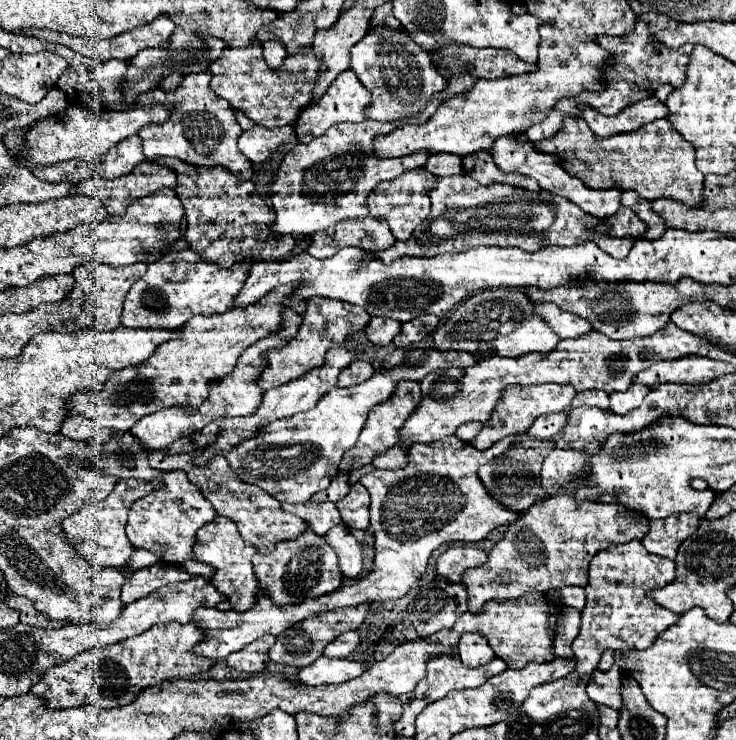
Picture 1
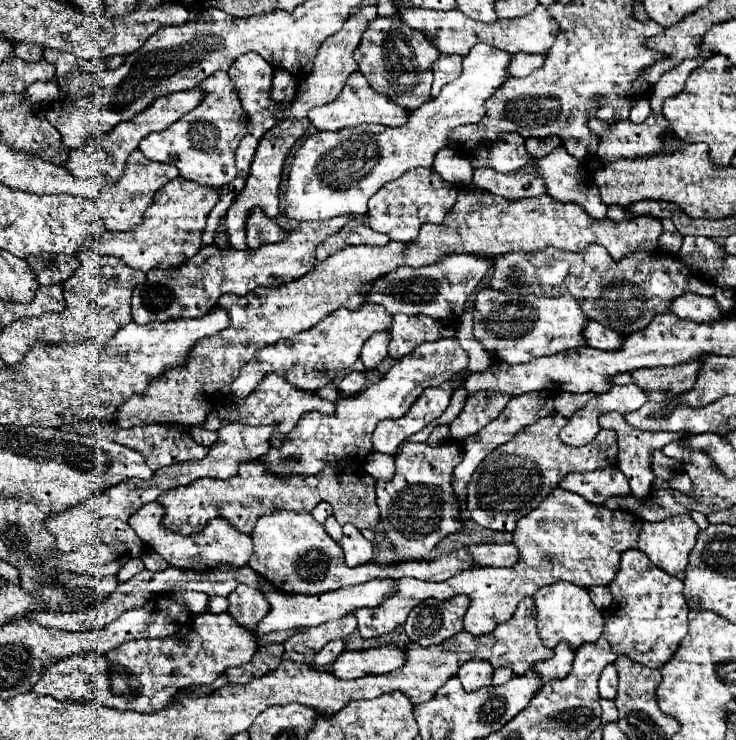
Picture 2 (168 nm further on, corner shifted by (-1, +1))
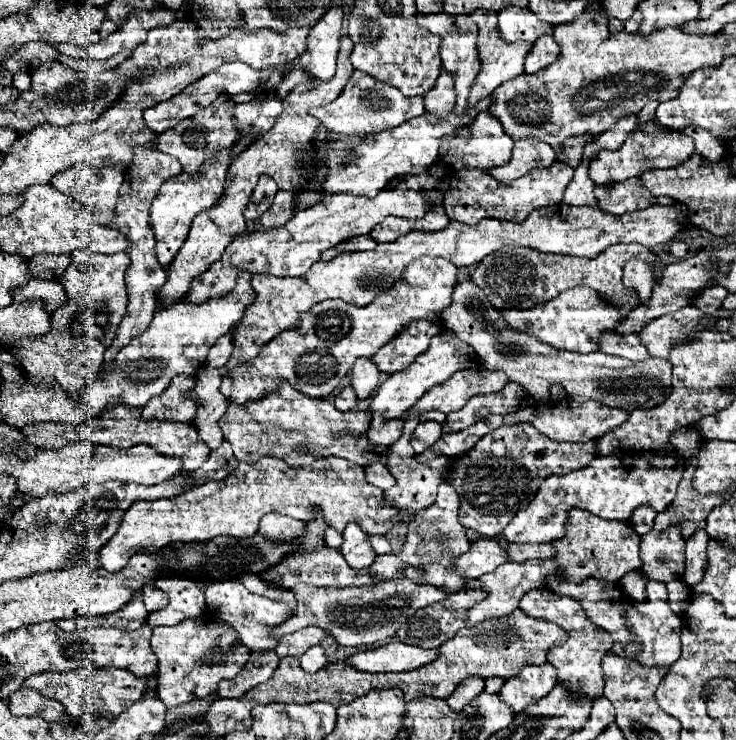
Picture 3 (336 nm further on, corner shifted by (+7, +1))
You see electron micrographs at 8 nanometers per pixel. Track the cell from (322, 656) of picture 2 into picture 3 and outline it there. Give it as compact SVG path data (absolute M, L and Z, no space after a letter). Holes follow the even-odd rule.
M315 645L311 647L305 655L301 655L301 667L307 671L307 673L315 673L319 671L321 667L327 665L327 655L325 655L325 649L321 645Z

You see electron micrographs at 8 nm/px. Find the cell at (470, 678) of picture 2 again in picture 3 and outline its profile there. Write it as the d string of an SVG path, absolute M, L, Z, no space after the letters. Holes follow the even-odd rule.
M477 675L461 681L457 685L457 689L453 691L453 695L449 695L449 699L447 699L449 707L453 711L461 711L473 697L477 697L483 691L483 687L485 687L485 681L483 679L477 679Z

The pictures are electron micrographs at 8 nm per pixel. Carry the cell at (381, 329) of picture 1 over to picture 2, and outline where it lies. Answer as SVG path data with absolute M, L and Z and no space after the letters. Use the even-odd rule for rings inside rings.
M377 333L369 343L365 343L361 351L361 361L365 365L365 371L375 371L379 363L387 359L387 343L389 343L389 333Z

